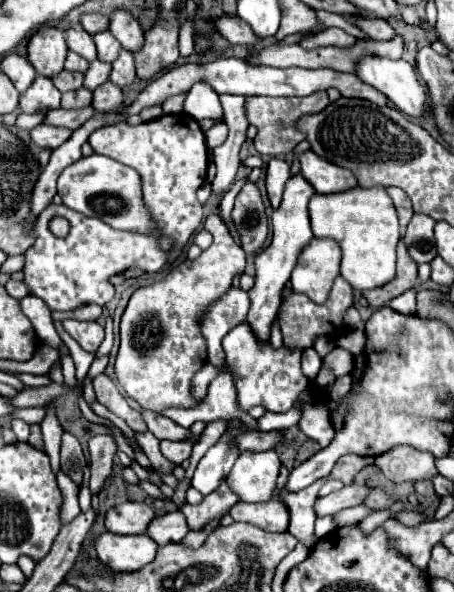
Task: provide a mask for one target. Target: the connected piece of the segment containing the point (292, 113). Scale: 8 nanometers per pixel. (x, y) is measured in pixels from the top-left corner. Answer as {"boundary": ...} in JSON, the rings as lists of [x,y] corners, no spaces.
{"boundary":[[[314,92],[304,98],[266,98],[266,96],[246,96],[246,118],[258,128],[254,146],[262,156],[280,156],[290,154],[298,142],[304,140],[304,134],[294,128],[294,122],[302,114],[314,114],[328,106],[326,92]]]}

